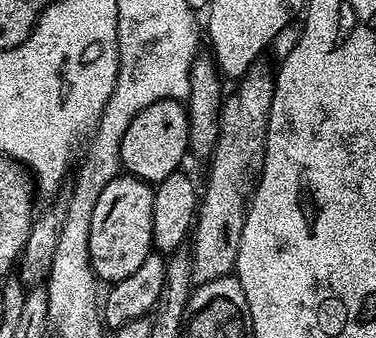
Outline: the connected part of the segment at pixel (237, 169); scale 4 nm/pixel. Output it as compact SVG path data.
M256 62L245 75L238 77L236 84L239 85L235 93L222 101L219 140L209 159L211 173L207 176L207 189L202 189L195 213L189 255L191 278L196 285L234 273L241 230L247 217L248 201L245 197L252 191L257 177L263 171L263 153L267 150L267 127L271 99L275 93L275 78L272 69L267 69L263 62Z

